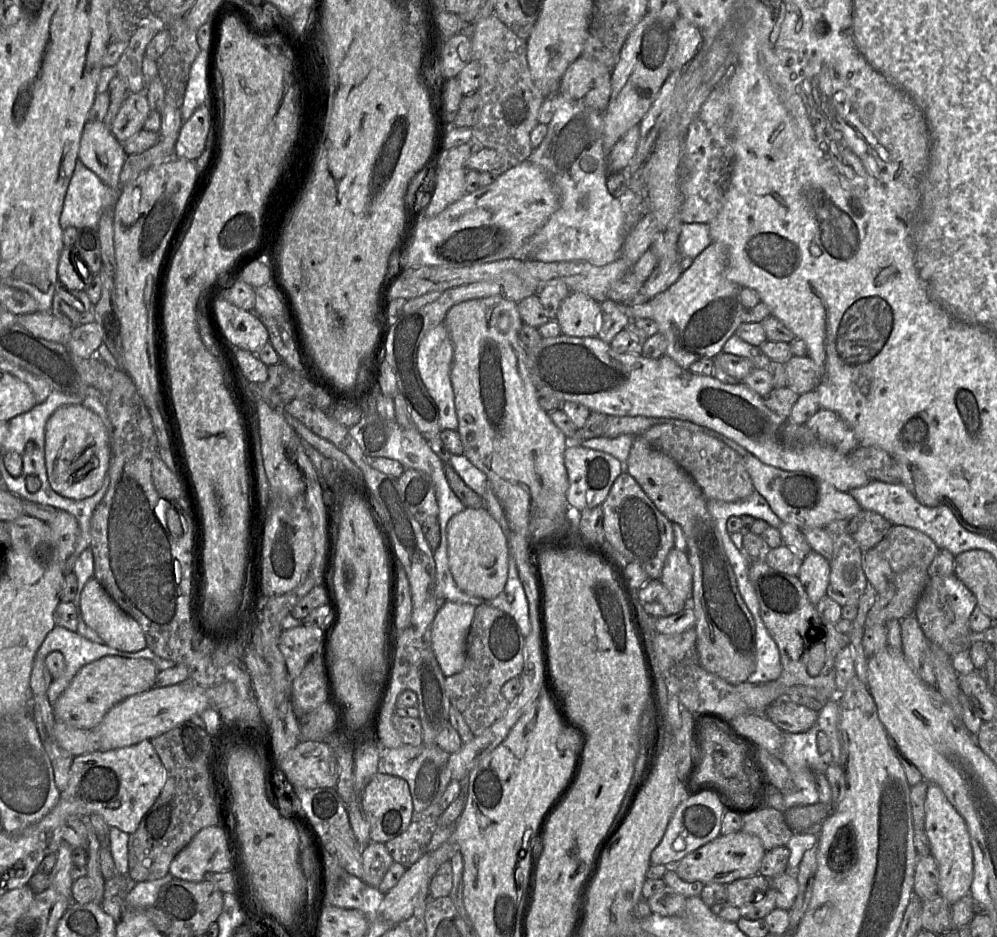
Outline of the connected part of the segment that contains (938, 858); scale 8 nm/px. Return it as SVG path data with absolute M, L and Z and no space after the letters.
M927 783L924 830L930 844L931 856L938 866L939 895L952 905L970 893L974 875L973 850L964 818L948 801L942 789L933 783Z

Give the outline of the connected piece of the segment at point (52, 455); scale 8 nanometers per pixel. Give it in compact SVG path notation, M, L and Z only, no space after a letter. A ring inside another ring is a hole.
M82 404L58 408L46 423L44 451L48 481L59 495L82 500L101 488L111 461L110 435L92 410Z

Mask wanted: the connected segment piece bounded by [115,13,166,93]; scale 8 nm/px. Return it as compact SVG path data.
M150 13L150 19L140 25L131 39L118 63L115 65L117 75L124 78L130 93L145 92L145 79L142 72L142 62L146 48L154 35L166 26L160 26L159 21Z

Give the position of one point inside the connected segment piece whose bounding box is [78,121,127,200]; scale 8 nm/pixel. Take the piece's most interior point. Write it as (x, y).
(99, 150)

